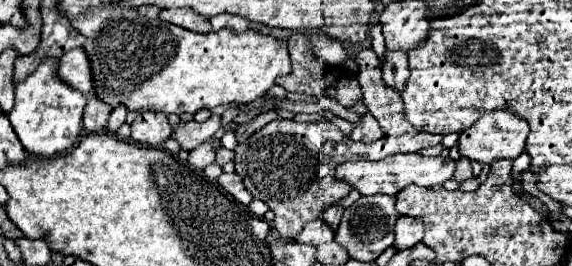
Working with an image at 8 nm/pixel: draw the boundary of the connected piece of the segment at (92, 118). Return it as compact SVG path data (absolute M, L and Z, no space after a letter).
M91 95L91 97L89 97L89 103L87 103L87 107L85 107L85 113L83 113L83 127L85 127L87 131L91 131L91 133L105 129L107 119L109 119L109 113L111 113L111 109L109 109L105 103L97 101L97 99Z

